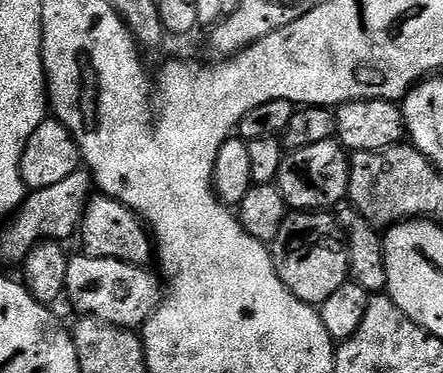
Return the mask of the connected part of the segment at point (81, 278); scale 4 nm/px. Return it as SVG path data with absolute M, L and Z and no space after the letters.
M86 255L72 256L69 260L69 275L67 276L66 300L71 300L71 305L76 309L76 314L96 317L110 325L122 329L138 330L146 325L147 320L159 310L159 304L165 299L165 289L160 278L150 272L150 268L142 265L130 265L117 259L97 259Z

